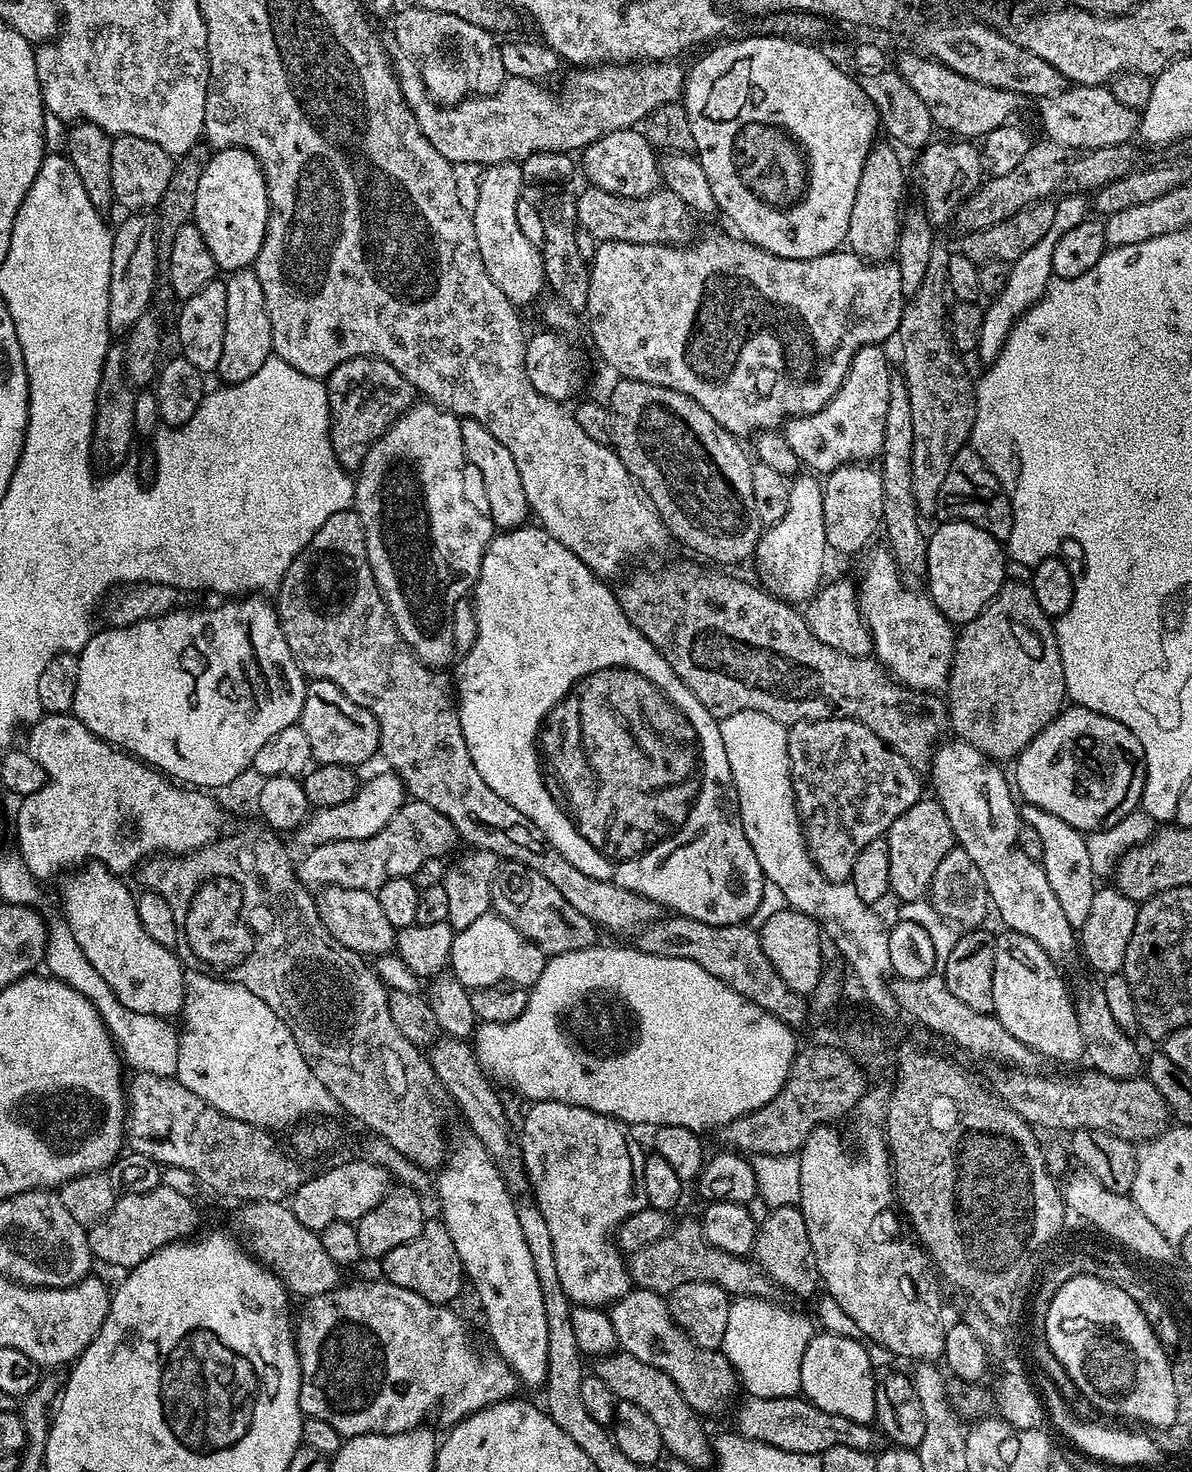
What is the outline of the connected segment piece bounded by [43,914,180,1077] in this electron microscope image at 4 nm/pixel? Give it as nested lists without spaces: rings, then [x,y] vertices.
[[[63,915],[48,916],[46,923],[48,925],[48,941],[46,942],[46,954],[44,955],[43,967],[47,975],[53,980],[60,980],[66,986],[78,990],[90,1003],[98,1010],[98,1014],[104,1020],[108,1027],[108,1032],[122,1057],[123,1063],[132,1067],[136,1072],[149,1072],[155,1076],[175,1077],[176,1067],[178,1066],[179,1040],[177,1029],[172,1029],[167,1019],[159,1016],[147,1016],[138,1014],[122,1002],[102,982],[102,974],[90,966],[90,958],[82,954],[82,946],[74,942],[74,934],[70,934],[70,926],[64,921]]]

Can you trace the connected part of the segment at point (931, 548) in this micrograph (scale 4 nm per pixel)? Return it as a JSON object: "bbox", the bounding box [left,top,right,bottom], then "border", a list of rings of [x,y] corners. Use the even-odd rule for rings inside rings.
{"bbox":[926,520,1006,626],"border":[[[949,520],[937,525],[936,533],[928,536],[926,591],[947,620],[963,626],[978,618],[1006,583],[1006,552],[1001,541],[965,520]]]}

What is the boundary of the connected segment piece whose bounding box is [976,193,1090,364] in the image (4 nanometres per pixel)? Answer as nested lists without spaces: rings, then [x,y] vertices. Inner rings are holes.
[[[1073,193],[1061,197],[1055,203],[1053,224],[1046,230],[1045,237],[1037,245],[1030,246],[1021,258],[1009,265],[1010,276],[1007,278],[1005,289],[991,299],[990,306],[985,307],[979,346],[976,351],[977,357],[980,356],[984,360],[983,363],[989,364],[996,360],[998,354],[1001,353],[1002,346],[1008,340],[1010,329],[1044,296],[1049,282],[1054,278],[1054,248],[1063,235],[1087,221],[1087,212],[1090,212],[1090,204],[1085,195]]]

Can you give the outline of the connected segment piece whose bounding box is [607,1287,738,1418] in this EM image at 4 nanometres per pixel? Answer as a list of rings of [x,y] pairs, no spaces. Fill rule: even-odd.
[[[633,1287],[621,1300],[615,1300],[607,1309],[614,1334],[618,1334],[618,1345],[623,1351],[634,1354],[641,1362],[658,1366],[662,1374],[670,1374],[670,1382],[682,1390],[682,1398],[690,1402],[692,1411],[701,1417],[716,1416],[738,1392],[736,1369],[715,1348],[703,1348],[692,1341],[672,1319],[667,1299],[659,1292]]]

